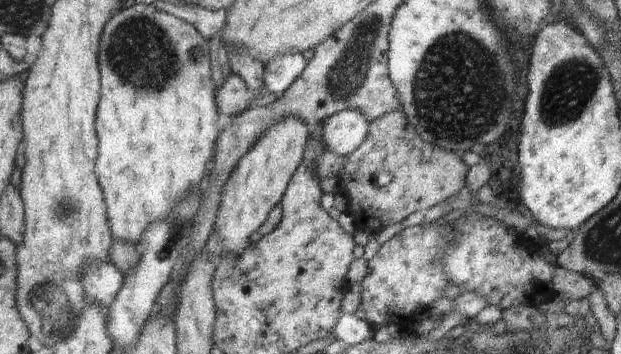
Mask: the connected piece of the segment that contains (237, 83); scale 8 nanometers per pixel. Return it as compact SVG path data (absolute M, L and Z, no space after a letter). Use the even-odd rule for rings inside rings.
M231 72L214 94L218 111L225 116L233 116L247 109L252 98L247 85L240 76Z

